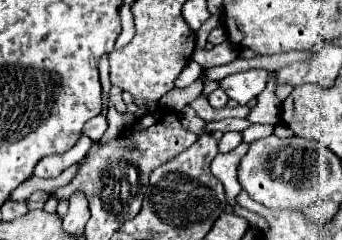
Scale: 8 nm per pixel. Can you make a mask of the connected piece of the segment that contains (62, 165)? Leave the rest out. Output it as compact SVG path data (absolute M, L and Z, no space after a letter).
M82 136L82 138L76 142L76 146L70 148L68 152L42 158L42 162L38 162L34 174L40 176L40 178L56 178L56 176L60 176L68 166L80 162L80 160L88 154L88 150L92 148L92 144L94 144L92 138Z

